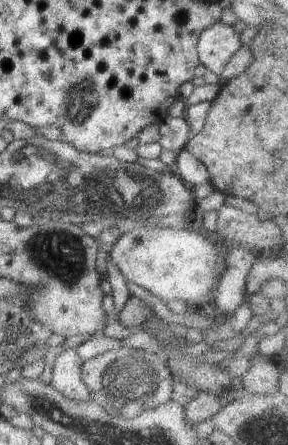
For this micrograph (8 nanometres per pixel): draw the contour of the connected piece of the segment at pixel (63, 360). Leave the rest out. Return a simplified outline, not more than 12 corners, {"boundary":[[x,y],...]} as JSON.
{"boundary":[[68,344],[51,366],[51,384],[68,399],[92,397],[83,361]]}

